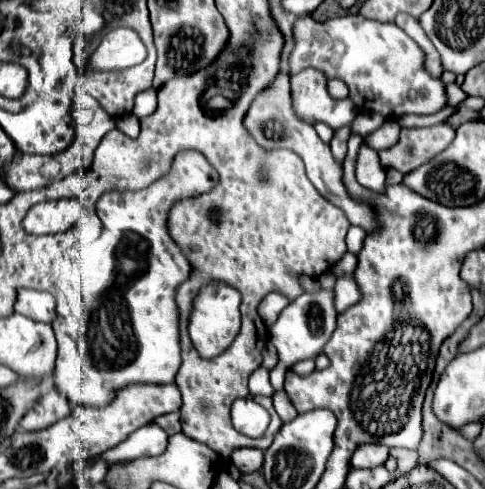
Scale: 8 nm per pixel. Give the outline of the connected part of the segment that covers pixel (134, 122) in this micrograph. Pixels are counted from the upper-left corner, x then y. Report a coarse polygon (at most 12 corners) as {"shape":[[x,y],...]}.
{"shape":[[135,114],[117,118],[117,128],[139,136],[139,118]]}

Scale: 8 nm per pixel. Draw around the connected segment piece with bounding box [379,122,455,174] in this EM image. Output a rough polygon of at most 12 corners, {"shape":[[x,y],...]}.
{"shape":[[447,122],[401,128],[399,142],[379,152],[383,168],[407,174],[445,150]]}

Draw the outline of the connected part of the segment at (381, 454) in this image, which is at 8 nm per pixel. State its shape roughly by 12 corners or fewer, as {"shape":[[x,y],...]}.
{"shape":[[359,444],[351,464],[375,468],[389,458],[389,448]]}

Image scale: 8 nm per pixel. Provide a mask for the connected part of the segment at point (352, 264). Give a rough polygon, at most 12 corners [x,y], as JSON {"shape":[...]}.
{"shape":[[346,252],[333,266],[337,276],[352,274],[357,256]]}

